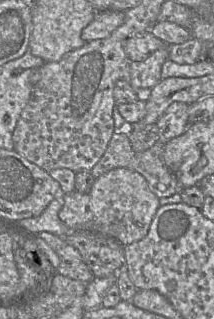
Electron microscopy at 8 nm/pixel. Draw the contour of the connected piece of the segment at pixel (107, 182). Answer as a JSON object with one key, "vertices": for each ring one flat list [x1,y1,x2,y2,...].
{"vertices":[[115,168,95,179,88,193,62,194,60,220,71,231,87,231,111,237,124,246,143,239,161,206,146,179,130,168]]}

